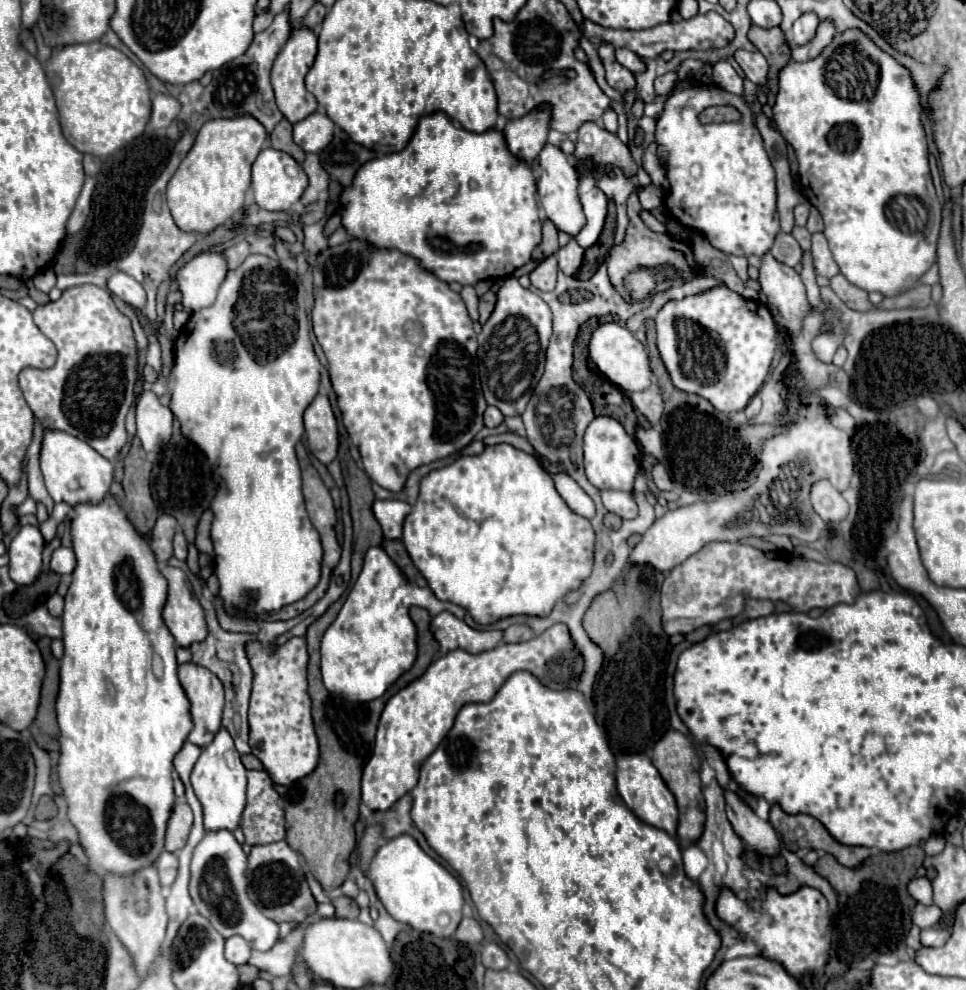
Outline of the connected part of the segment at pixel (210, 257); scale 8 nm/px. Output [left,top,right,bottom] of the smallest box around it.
[176,254,226,314]

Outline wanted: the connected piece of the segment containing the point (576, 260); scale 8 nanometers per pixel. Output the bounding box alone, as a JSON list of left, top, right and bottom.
[558,238,584,276]

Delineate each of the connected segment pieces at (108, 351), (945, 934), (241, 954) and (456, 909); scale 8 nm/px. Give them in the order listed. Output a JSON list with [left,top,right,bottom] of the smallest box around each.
[[20,284,138,460],[920,928,950,946],[226,936,252,966],[368,834,462,938]]

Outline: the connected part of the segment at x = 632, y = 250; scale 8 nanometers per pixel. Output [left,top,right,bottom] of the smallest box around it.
[608,192,704,294]

